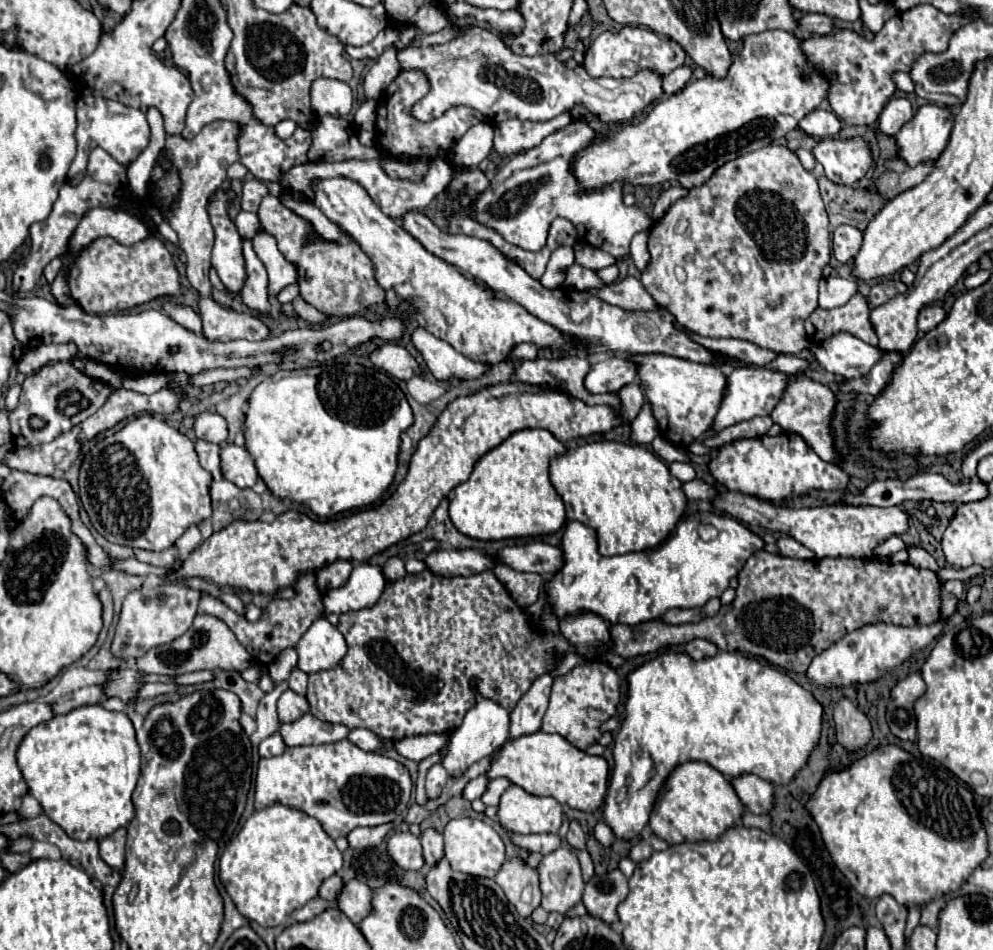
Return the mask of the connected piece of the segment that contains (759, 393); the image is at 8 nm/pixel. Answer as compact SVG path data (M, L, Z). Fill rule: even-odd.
M747 366L735 368L727 376L719 412L717 412L711 428L719 432L727 426L733 426L737 422L743 422L743 420L749 420L755 416L769 416L771 410L775 408L775 404L779 402L785 386L787 386L787 374L783 374L783 372L775 372L775 370L767 370L767 368L747 368Z

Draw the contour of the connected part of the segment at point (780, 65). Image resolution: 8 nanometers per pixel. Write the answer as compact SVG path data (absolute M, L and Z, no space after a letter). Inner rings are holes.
M765 30L761 34L749 34L743 42L743 48L725 74L725 78L703 76L687 84L681 92L657 102L651 112L637 126L623 126L615 132L605 134L601 142L581 150L579 160L573 164L575 176L583 188L599 188L607 182L629 182L633 186L653 186L667 180L679 180L683 188L701 186L711 178L711 174L729 160L735 160L739 154L745 156L753 150L769 146L771 142L783 138L787 132L797 128L797 122L819 108L827 98L827 92L833 84L833 76L821 74L815 70L813 62L801 50L801 40L785 30Z

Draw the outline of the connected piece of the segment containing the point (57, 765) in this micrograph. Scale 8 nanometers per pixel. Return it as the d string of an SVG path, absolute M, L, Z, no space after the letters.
M95 704L55 716L53 720L39 724L25 734L17 750L17 762L27 782L29 794L41 804L43 812L73 840L83 842L89 838L103 838L113 834L117 828L127 826L135 816L131 794L141 774L141 750L135 740L133 724L125 712L111 712Z

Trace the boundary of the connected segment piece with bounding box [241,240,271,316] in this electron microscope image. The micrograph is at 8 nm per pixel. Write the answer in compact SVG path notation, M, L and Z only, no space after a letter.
M249 240L243 242L243 254L245 254L245 264L247 264L247 274L249 274L249 278L241 290L243 304L247 308L259 312L261 316L267 316L271 310L269 296L267 296L267 272L263 268L263 264L259 262L259 258L255 256Z

